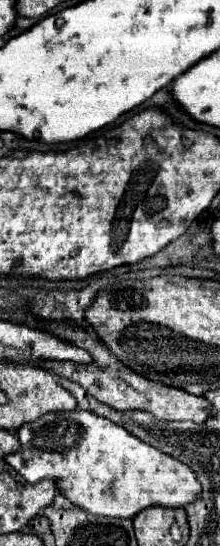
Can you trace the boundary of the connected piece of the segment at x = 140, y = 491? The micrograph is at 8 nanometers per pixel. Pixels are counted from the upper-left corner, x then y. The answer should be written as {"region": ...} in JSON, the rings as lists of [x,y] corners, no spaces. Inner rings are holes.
{"region":[[[90,411],[48,413],[36,423],[22,425],[18,435],[24,459],[20,475],[28,483],[52,479],[74,505],[94,515],[126,519],[154,505],[186,507],[186,503],[194,503],[202,493],[200,481],[188,465]]]}

